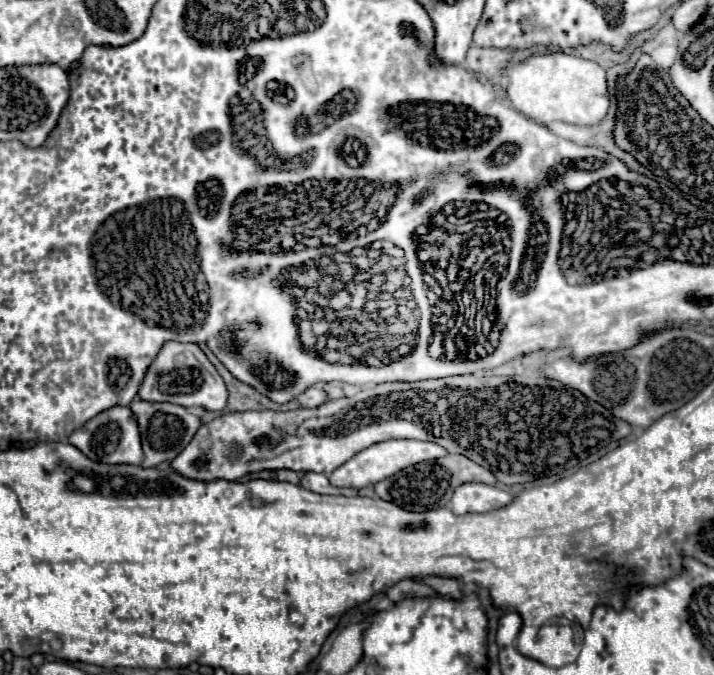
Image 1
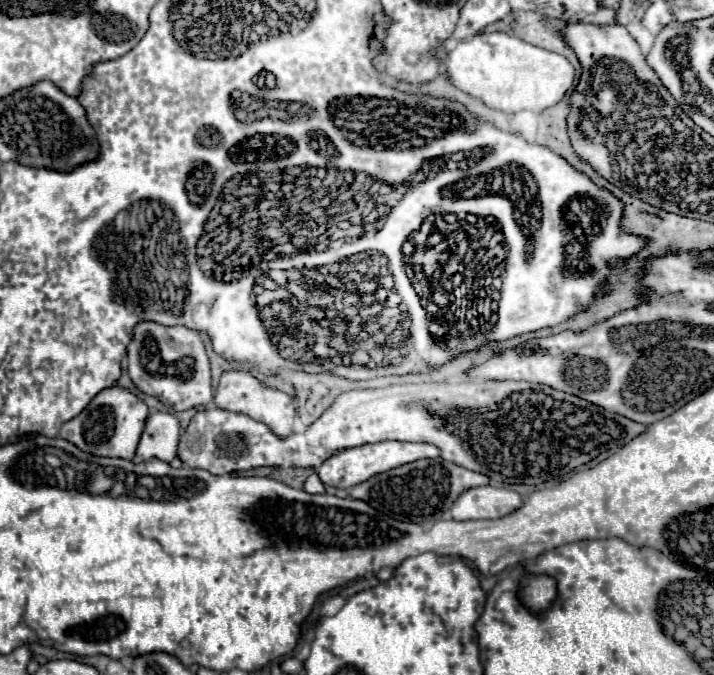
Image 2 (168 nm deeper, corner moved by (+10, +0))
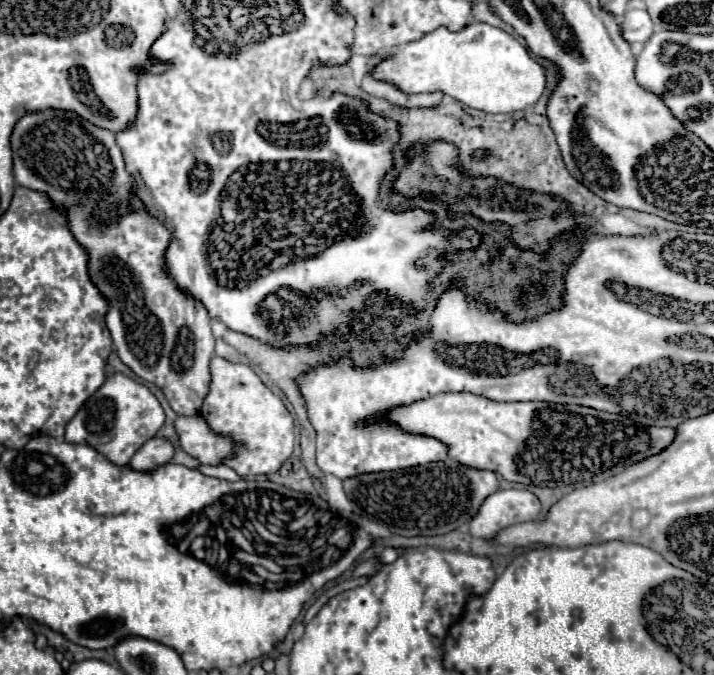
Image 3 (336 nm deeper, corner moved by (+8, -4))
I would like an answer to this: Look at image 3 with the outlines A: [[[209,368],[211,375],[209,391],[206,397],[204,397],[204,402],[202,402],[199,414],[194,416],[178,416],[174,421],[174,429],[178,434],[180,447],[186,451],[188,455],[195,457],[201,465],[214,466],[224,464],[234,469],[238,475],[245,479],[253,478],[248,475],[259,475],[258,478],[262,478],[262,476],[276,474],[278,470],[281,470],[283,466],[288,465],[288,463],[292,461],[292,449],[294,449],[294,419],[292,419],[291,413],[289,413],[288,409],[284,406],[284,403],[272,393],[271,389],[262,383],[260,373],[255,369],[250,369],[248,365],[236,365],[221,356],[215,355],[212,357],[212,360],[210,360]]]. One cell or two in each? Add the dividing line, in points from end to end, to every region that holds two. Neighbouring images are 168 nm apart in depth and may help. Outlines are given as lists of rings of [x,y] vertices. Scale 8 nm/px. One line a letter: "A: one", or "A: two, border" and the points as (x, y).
A: two, border (199, 413), (213, 432), (227, 436), (234, 444), (230, 454), (221, 461), (222, 463)

